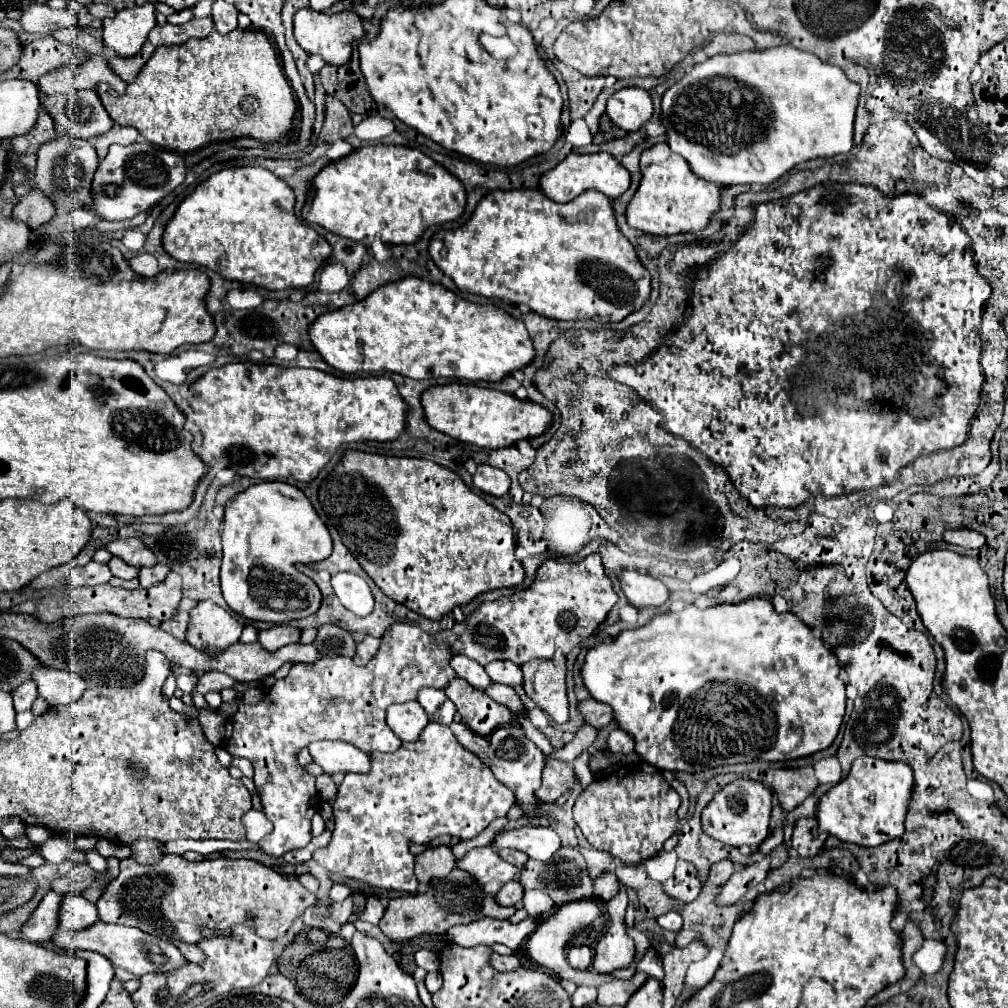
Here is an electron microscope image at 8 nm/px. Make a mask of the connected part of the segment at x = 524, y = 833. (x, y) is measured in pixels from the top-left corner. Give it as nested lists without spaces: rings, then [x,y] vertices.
[[[528,824],[524,828],[508,830],[508,832],[498,834],[494,838],[492,846],[496,850],[502,850],[502,848],[522,850],[522,852],[526,852],[534,860],[548,862],[562,848],[562,842],[560,842],[558,834],[552,828]]]

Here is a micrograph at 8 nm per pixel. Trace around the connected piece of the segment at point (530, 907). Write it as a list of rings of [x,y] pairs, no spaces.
[[[526,890],[522,902],[524,902],[524,908],[528,910],[528,914],[532,918],[538,918],[540,914],[550,912],[554,906],[552,898],[546,892],[536,892],[536,890]]]

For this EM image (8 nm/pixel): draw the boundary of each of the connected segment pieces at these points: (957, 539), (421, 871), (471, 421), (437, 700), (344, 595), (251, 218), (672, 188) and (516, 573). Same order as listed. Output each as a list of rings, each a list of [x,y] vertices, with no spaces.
[[[960,528],[960,530],[946,530],[944,532],[944,540],[948,544],[956,544],[962,548],[980,548],[984,546],[986,538],[984,534],[976,532],[976,530],[968,530],[968,528]]]
[[[448,846],[430,848],[416,856],[416,878],[428,884],[432,878],[446,878],[456,868],[456,858]]]
[[[444,384],[432,386],[422,396],[422,406],[426,420],[432,428],[460,440],[474,444],[478,448],[508,448],[518,440],[530,440],[544,434],[552,424],[552,412],[544,406],[520,400],[514,394],[506,394],[500,390],[476,386],[476,384]]]
[[[424,688],[418,694],[418,702],[424,708],[424,712],[428,714],[430,722],[440,722],[440,724],[452,724],[452,718],[456,714],[456,706],[452,704],[452,700],[446,698],[446,694],[442,690],[432,690],[432,688]]]
[[[340,572],[332,576],[332,588],[340,602],[358,616],[368,616],[374,608],[374,596],[362,576]]]
[[[260,166],[226,168],[212,174],[190,196],[184,198],[172,220],[166,224],[162,236],[164,250],[180,262],[200,264],[214,272],[220,272],[220,276],[226,280],[264,286],[268,290],[310,286],[314,282],[316,270],[332,258],[332,248],[324,236],[298,220],[294,204],[296,196],[292,188],[270,170]]]
[[[668,144],[648,148],[640,158],[642,182],[628,204],[626,218],[636,230],[652,236],[672,236],[704,230],[712,216],[720,210],[720,186],[692,174],[688,162],[674,154]]]
[[[348,450],[322,482],[320,502],[346,548],[376,586],[428,620],[442,620],[456,606],[464,606],[488,590],[524,582],[522,562],[514,556],[516,540],[510,518],[474,494],[458,474],[436,462]]]

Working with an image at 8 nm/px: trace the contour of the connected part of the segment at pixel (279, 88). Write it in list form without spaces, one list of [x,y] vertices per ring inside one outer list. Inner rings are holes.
[[[234,30],[230,34],[210,32],[208,38],[188,40],[178,46],[160,46],[140,70],[138,78],[128,84],[126,94],[118,96],[106,84],[96,90],[110,118],[120,126],[134,126],[150,144],[188,154],[210,142],[232,138],[256,138],[260,142],[276,142],[292,130],[296,102],[292,88],[270,40],[262,30]]]

